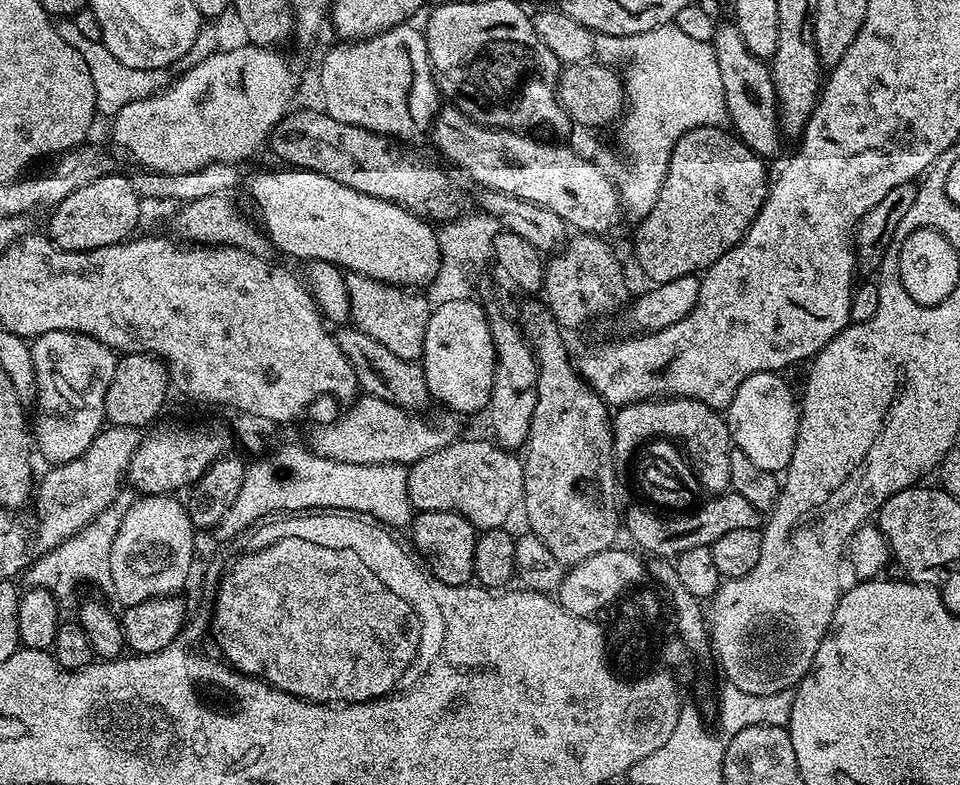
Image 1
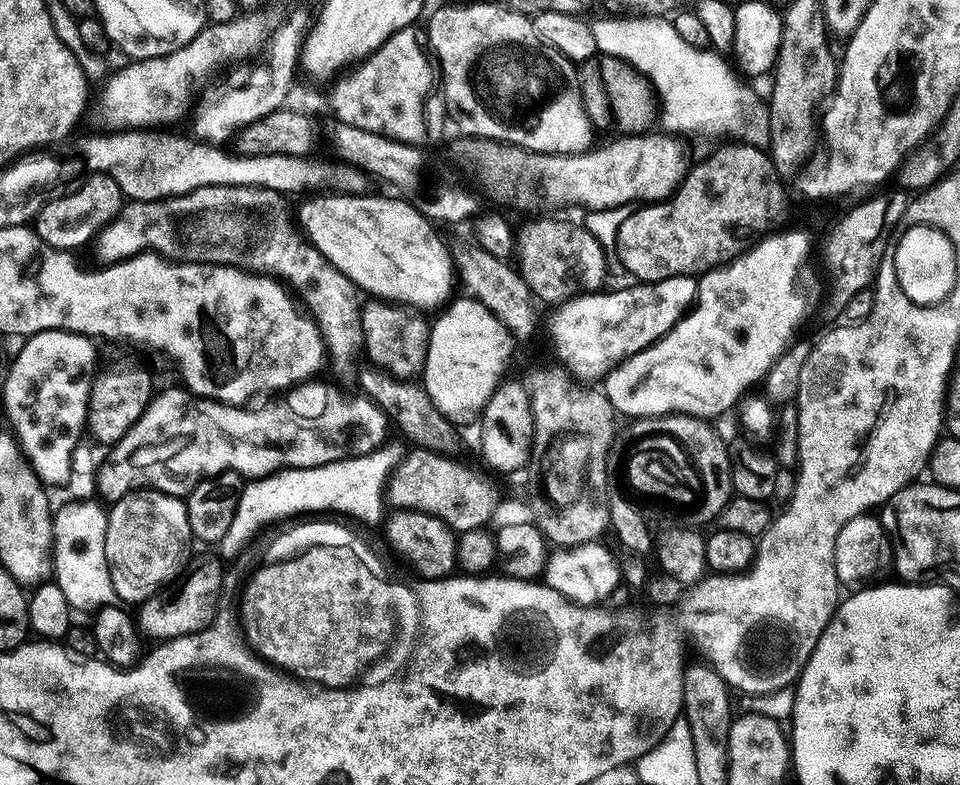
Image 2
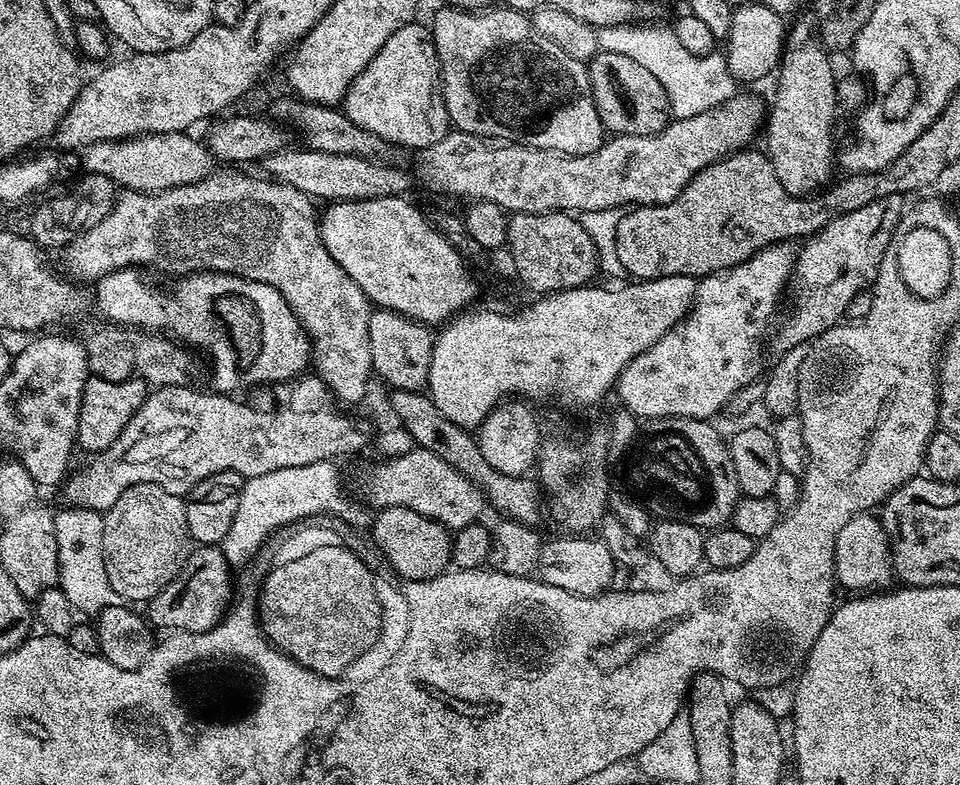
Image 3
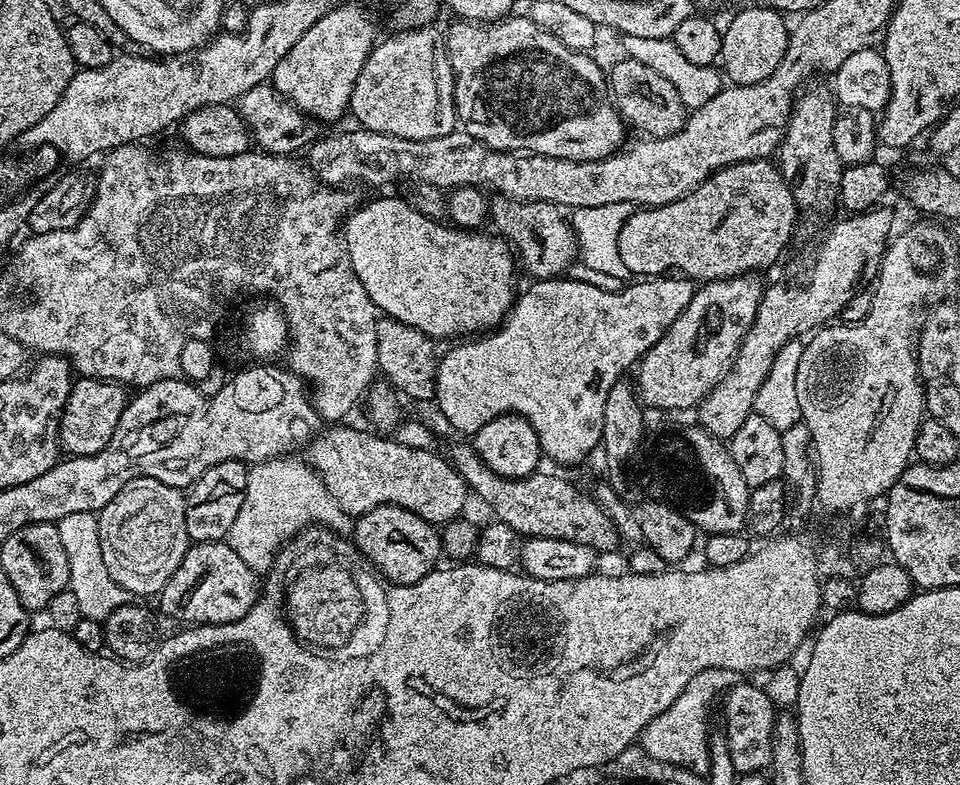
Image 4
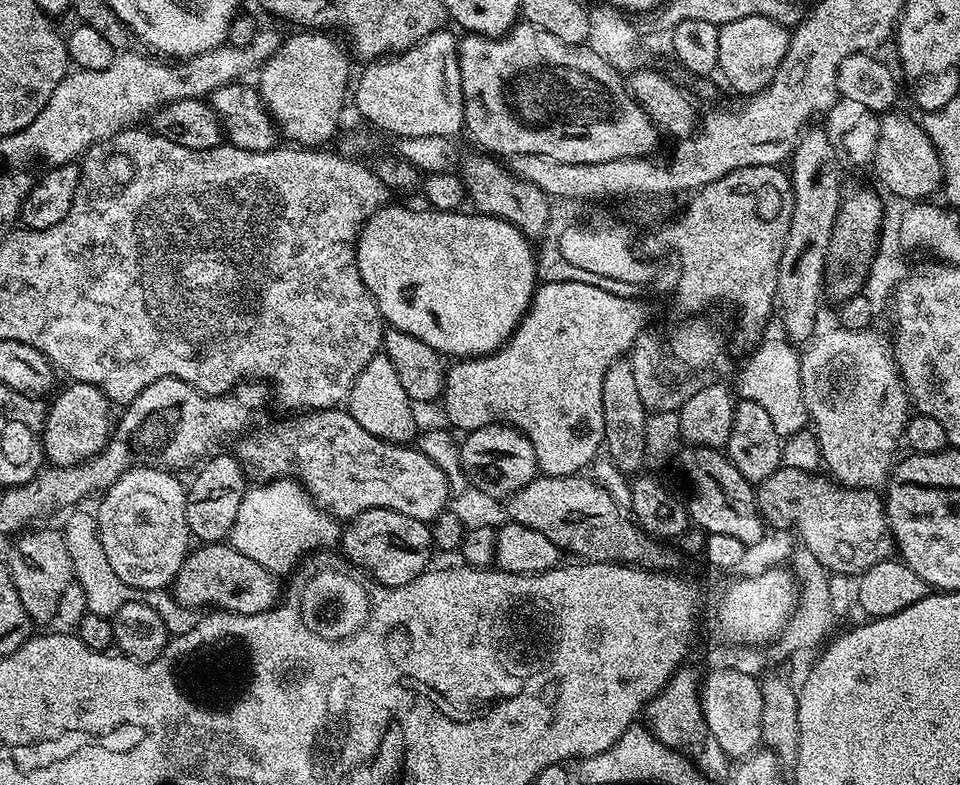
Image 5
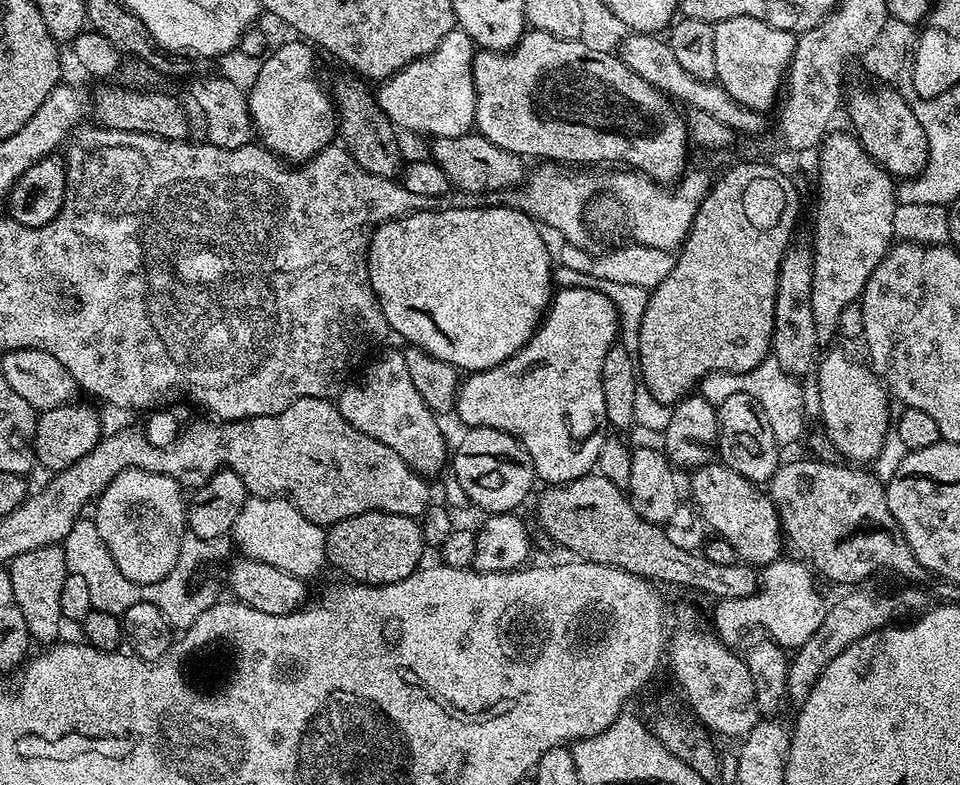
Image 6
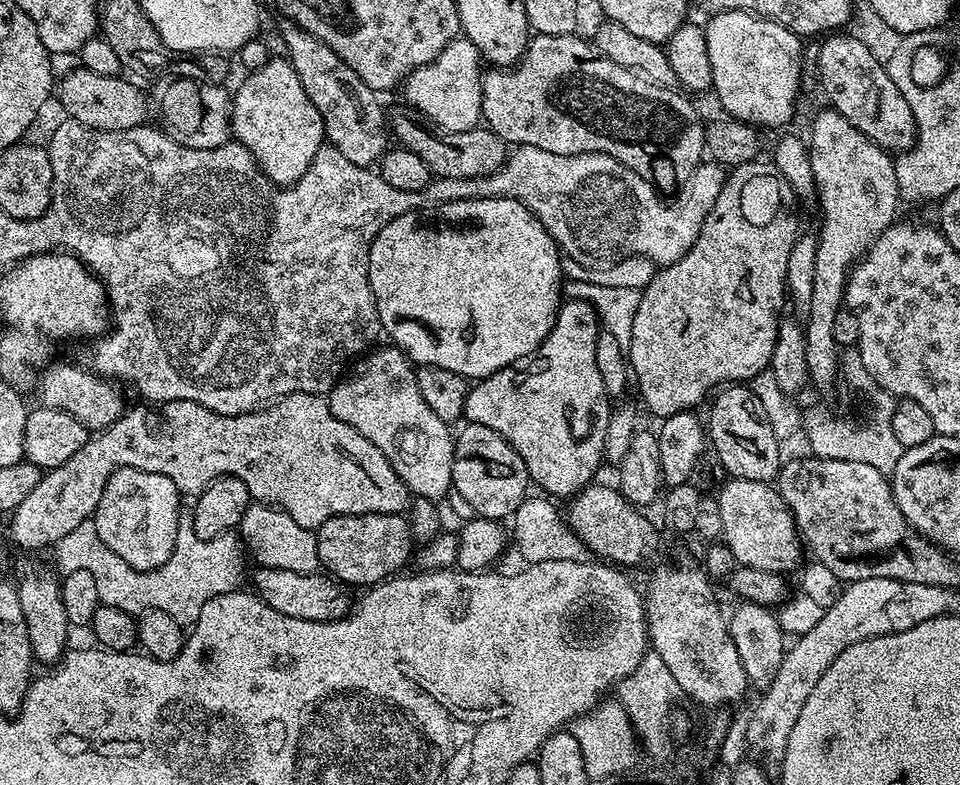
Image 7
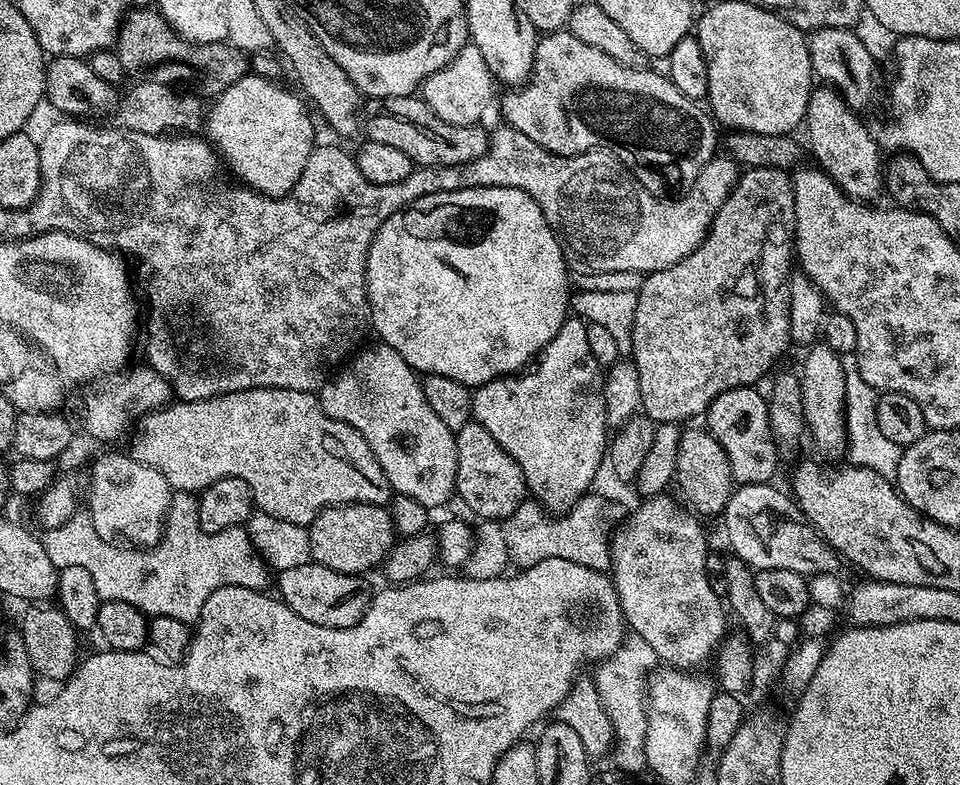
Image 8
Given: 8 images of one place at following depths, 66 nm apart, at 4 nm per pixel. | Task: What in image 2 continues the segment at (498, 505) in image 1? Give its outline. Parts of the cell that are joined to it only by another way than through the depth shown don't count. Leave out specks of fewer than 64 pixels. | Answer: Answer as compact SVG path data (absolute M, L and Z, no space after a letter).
M425 448L409 451L392 470L386 485L386 500L398 510L425 512L446 522L459 534L483 528L496 512L500 496L488 476L476 468L467 468L455 455L427 452Z

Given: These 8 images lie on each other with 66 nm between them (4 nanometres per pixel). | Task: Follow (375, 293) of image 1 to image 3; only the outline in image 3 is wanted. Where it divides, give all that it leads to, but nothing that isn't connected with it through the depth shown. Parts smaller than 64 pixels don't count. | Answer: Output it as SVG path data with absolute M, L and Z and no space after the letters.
M382 308L373 311L372 317L370 318L370 358L372 359L372 370L373 373L378 377L381 376L386 383L389 384L389 389L395 390L397 392L419 392L421 390L427 389L428 379L430 378L430 358L432 357L432 346L434 343L434 332L429 325L422 324L418 320L412 320L409 316L402 315L401 312L391 312L388 308Z

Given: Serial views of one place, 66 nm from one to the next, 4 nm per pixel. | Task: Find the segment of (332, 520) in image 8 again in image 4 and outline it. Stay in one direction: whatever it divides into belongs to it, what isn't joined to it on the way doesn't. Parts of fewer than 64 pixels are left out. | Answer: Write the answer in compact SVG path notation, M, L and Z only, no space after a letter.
M383 504L365 512L355 521L351 539L360 556L369 560L367 563L389 585L418 582L426 578L426 574L436 571L442 560L437 525L418 518L418 514L402 506Z

